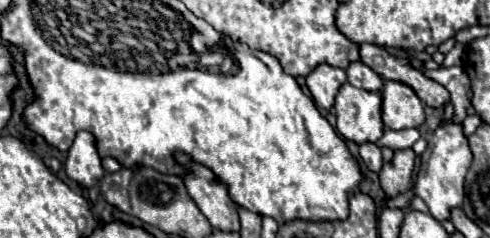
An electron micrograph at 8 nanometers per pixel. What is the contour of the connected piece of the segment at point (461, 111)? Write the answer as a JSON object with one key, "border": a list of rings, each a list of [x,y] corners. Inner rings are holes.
{"border":[[[449,67],[449,69],[437,69],[437,71],[425,71],[429,79],[435,79],[441,83],[449,95],[451,103],[455,105],[455,121],[463,121],[467,117],[467,107],[471,105],[471,83],[467,73],[461,67]]]}

